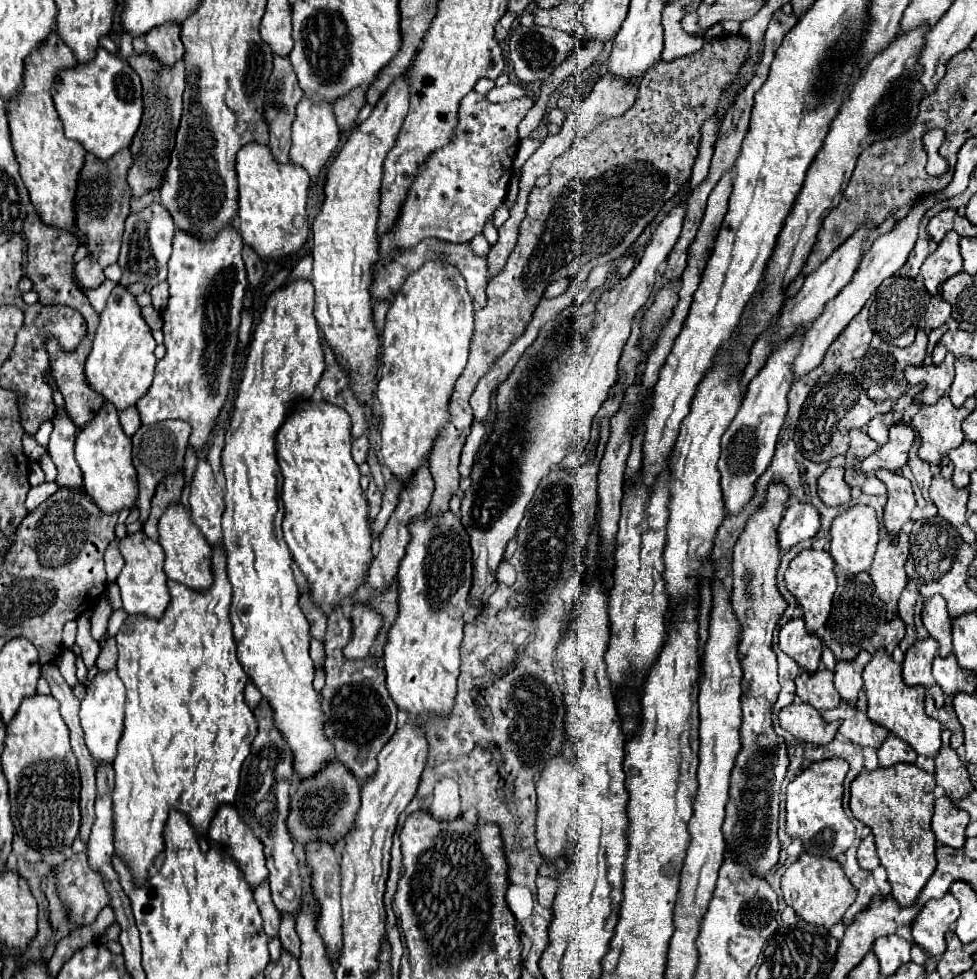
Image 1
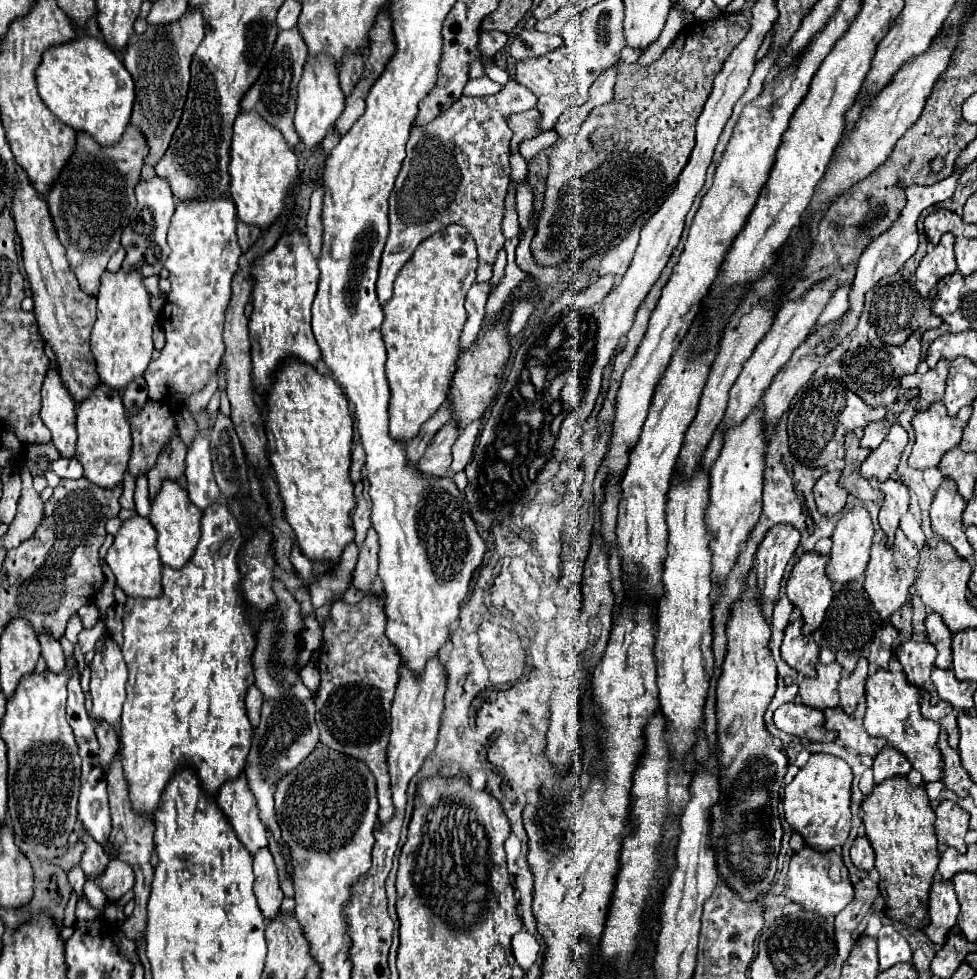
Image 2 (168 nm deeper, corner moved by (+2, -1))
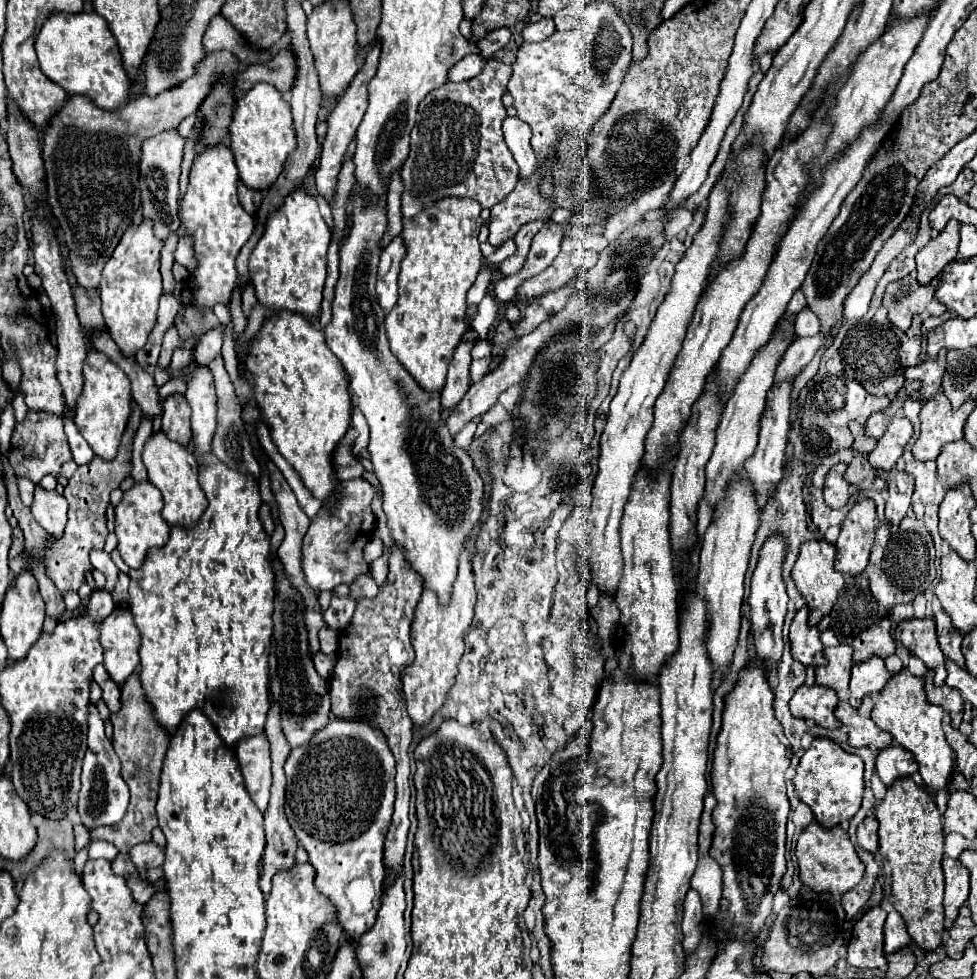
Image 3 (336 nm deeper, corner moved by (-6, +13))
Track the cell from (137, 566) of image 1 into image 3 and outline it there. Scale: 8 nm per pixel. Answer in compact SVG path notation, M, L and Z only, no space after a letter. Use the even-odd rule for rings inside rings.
M151 482L135 484L131 490L123 494L121 504L115 508L115 534L119 540L117 550L129 568L141 568L147 558L147 552L151 548L161 548L169 540L171 528L161 518L161 508L163 508L163 498L159 490L151 486Z

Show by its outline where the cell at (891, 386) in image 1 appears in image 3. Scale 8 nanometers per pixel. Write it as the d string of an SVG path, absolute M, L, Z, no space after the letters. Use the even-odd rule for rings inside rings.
M919 316L913 318L913 324L907 332L891 326L891 324L875 324L875 322L857 322L847 330L847 336L839 348L839 354L845 364L845 374L859 384L865 386L875 396L889 396L893 398L897 390L905 382L905 368L919 364L921 354L921 324Z

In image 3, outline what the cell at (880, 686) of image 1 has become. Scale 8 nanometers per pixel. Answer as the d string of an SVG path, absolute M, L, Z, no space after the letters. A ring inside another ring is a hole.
M907 668L891 674L889 682L879 692L875 708L871 712L873 722L881 730L889 732L899 746L913 752L913 756L919 764L919 774L921 774L925 786L933 792L943 790L949 784L953 768L955 768L955 752L947 744L945 734L941 730L941 716L943 716L943 708L929 704L925 698L923 678L913 676Z

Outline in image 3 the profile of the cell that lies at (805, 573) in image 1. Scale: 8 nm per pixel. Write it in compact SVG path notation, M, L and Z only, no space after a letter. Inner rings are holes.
M817 540L817 542L805 542L801 546L799 558L793 566L793 580L797 584L797 590L803 594L803 598L807 600L809 606L809 622L811 626L819 624L819 620L823 616L827 616L833 608L833 602L839 594L839 590L843 588L843 576L841 572L837 572L833 568L833 560L835 560L835 544L829 544L827 540Z

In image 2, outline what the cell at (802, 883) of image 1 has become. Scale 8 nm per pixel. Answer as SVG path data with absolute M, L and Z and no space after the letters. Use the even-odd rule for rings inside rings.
M805 846L803 850L795 852L795 856L789 862L785 894L789 900L801 904L805 910L817 912L821 916L835 916L853 900L853 884L849 880L849 872L843 862L835 864L831 856L819 854L809 846Z

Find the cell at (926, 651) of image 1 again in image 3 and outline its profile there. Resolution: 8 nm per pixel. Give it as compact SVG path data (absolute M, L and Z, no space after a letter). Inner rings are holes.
M913 618L905 620L897 626L895 638L917 658L925 662L929 670L935 672L935 684L945 684L945 656L939 648L937 634L935 634L935 622L931 618Z

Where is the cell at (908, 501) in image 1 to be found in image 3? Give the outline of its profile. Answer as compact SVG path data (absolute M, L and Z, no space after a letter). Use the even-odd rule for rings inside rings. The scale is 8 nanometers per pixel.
M893 470L885 474L885 480L889 484L889 498L887 498L887 508L885 516L891 526L899 526L899 522L905 518L909 506L911 506L911 494L913 494L913 482L915 478L907 472Z

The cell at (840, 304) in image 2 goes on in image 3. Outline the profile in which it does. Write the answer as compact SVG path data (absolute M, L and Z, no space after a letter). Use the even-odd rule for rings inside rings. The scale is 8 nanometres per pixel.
M801 310L797 314L797 322L795 322L795 330L797 336L811 336L811 334L819 334L819 318L809 310Z

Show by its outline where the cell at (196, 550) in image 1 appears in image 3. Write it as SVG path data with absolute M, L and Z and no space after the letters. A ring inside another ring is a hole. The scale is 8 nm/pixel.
M161 432L147 440L145 450L143 450L143 462L149 472L149 482L155 488L159 488L163 494L163 502L165 502L163 512L161 512L163 520L169 526L193 528L207 508L207 498L197 482L199 466L197 466L193 454L187 448L183 448L181 444L167 440L167 436L163 436L163 432Z

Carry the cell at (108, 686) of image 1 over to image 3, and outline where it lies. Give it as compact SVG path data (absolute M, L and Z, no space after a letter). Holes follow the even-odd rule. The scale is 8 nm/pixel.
M115 608L101 624L103 664L111 680L121 688L139 666L139 630L129 608Z

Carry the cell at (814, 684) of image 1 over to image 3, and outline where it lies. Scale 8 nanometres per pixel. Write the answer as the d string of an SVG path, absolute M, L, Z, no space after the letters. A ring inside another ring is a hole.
M847 644L835 646L835 648L825 648L823 650L827 658L827 666L817 666L815 668L815 678L819 686L831 688L835 692L847 690L849 688L849 676L851 676L851 666L853 666L853 650Z

